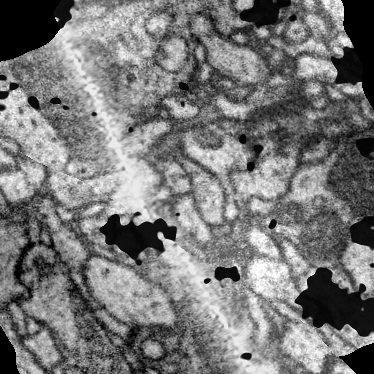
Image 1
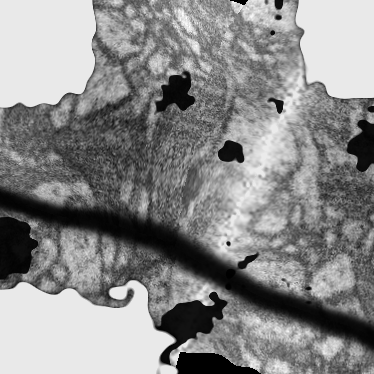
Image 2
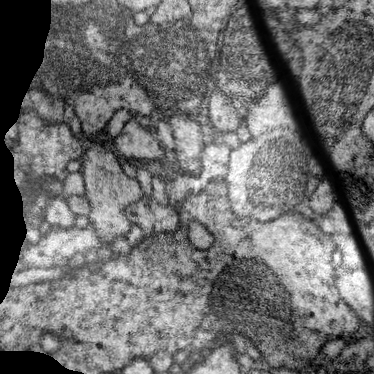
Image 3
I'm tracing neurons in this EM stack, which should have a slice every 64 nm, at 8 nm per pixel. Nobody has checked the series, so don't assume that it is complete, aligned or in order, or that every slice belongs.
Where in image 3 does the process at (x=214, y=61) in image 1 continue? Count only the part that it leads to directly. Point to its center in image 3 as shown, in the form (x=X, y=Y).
(x=106, y=185)

